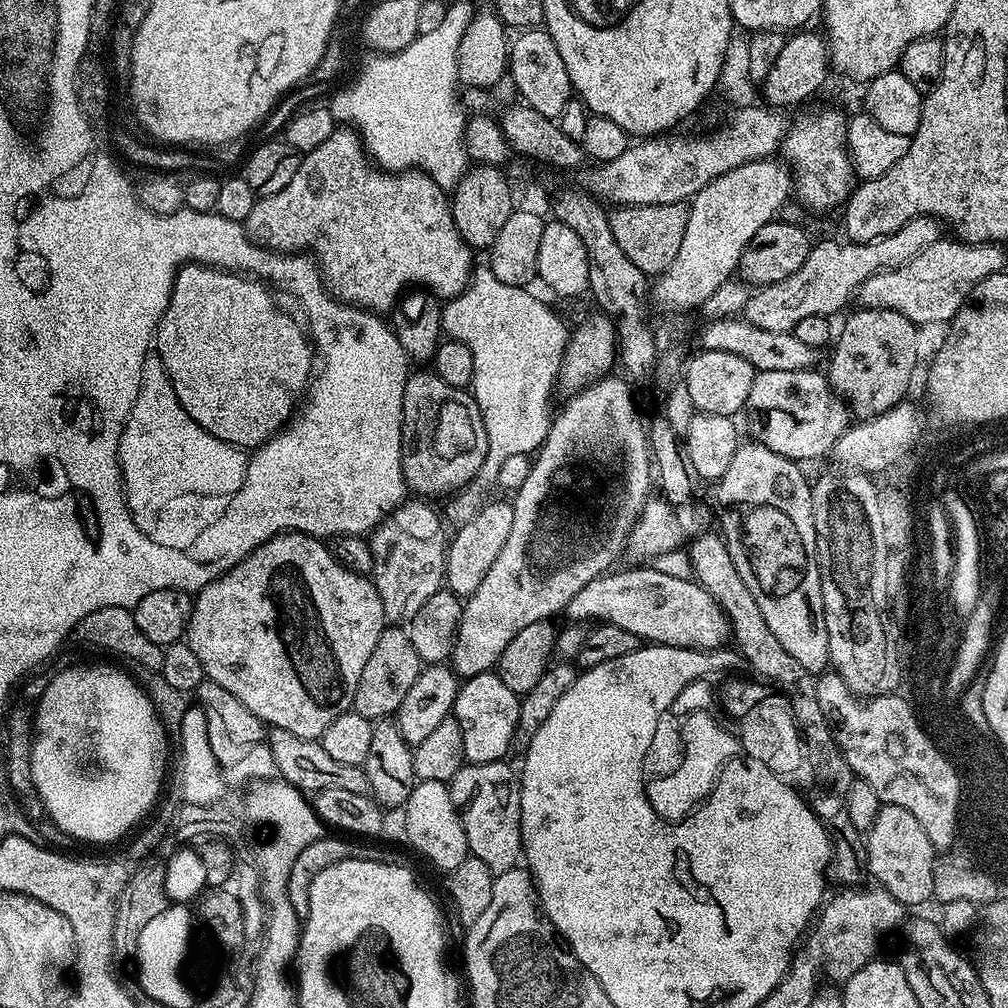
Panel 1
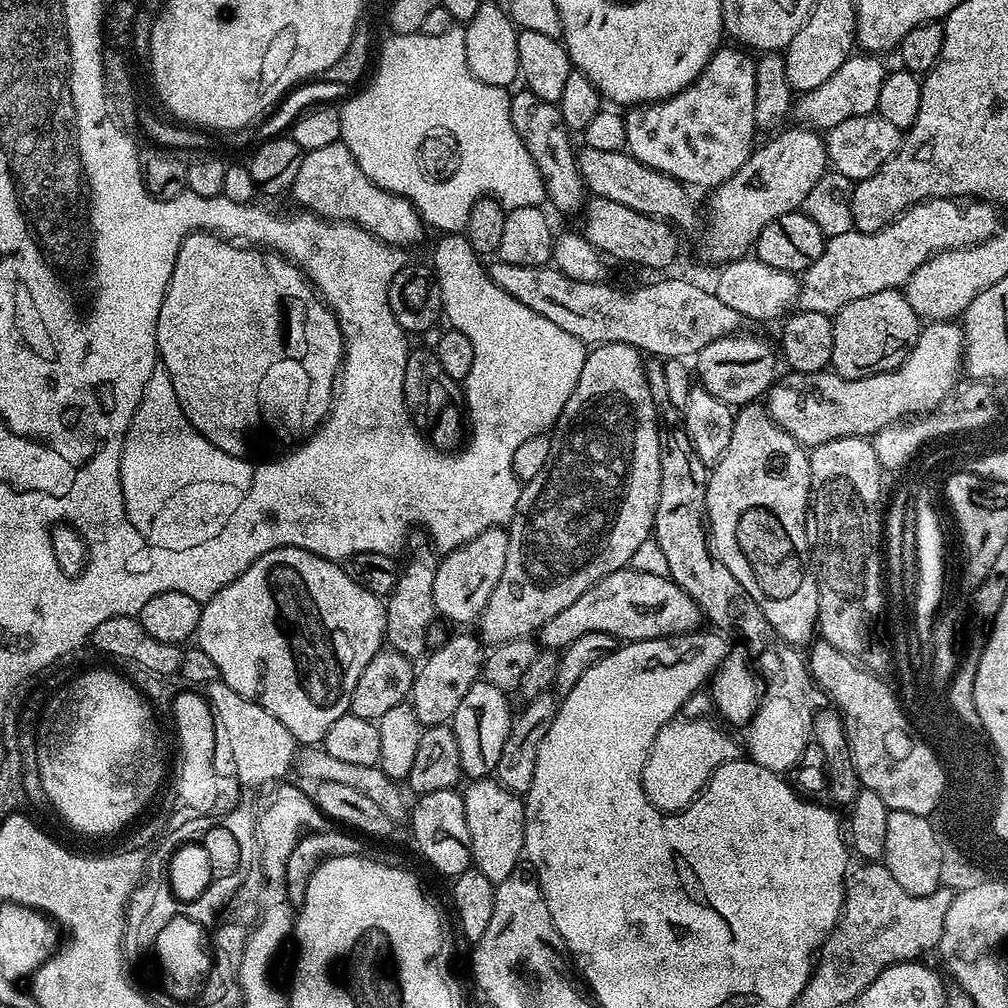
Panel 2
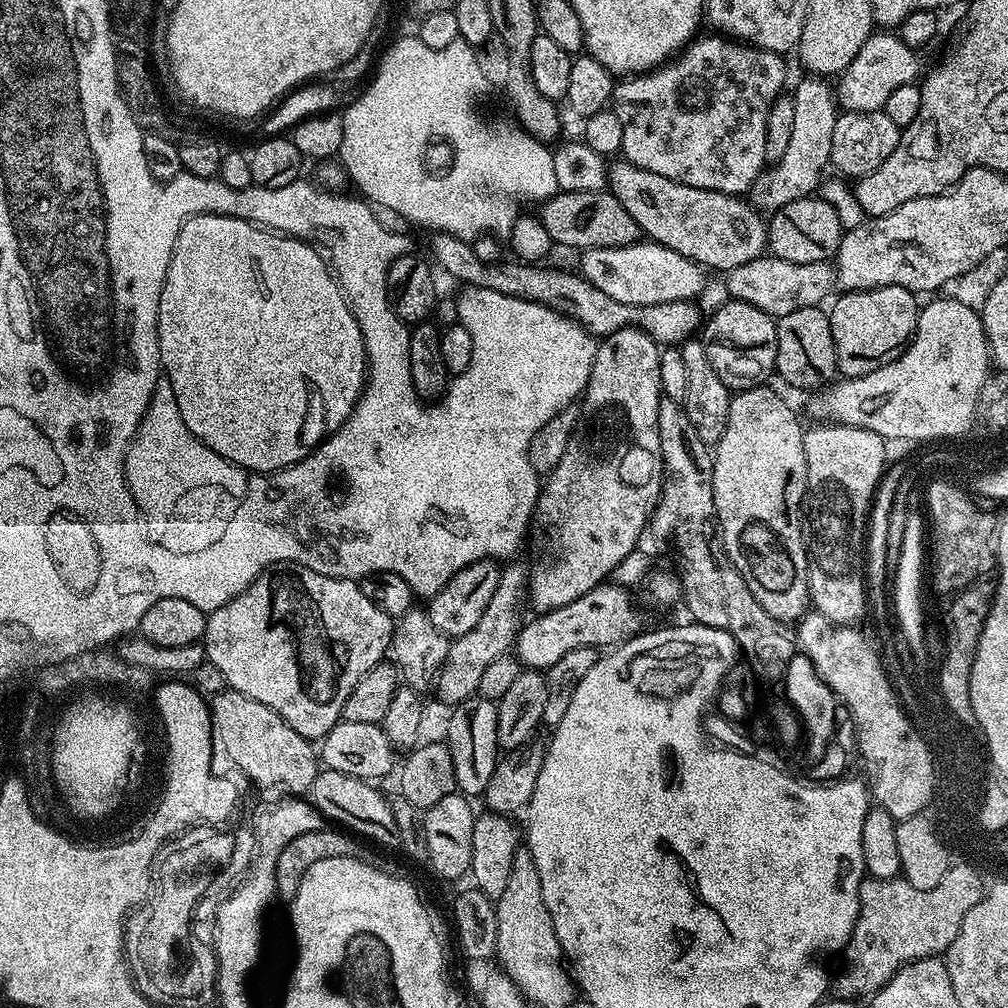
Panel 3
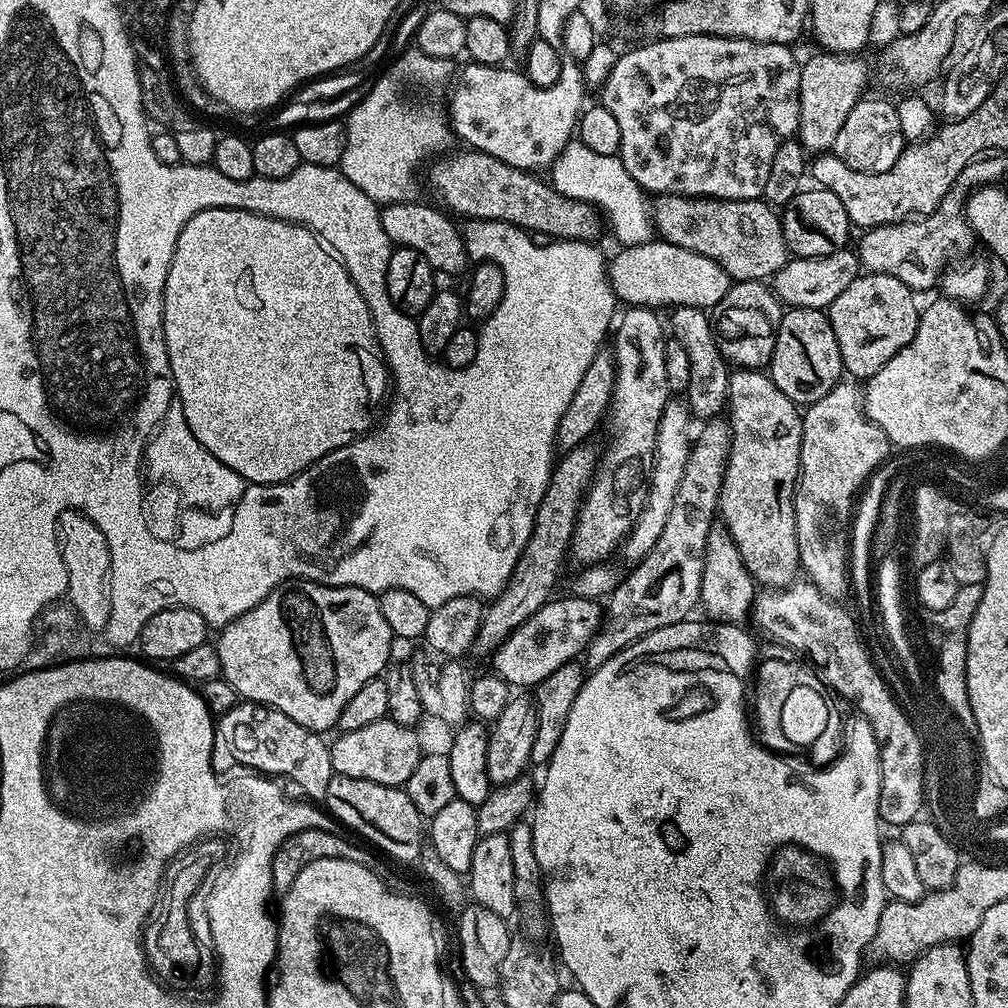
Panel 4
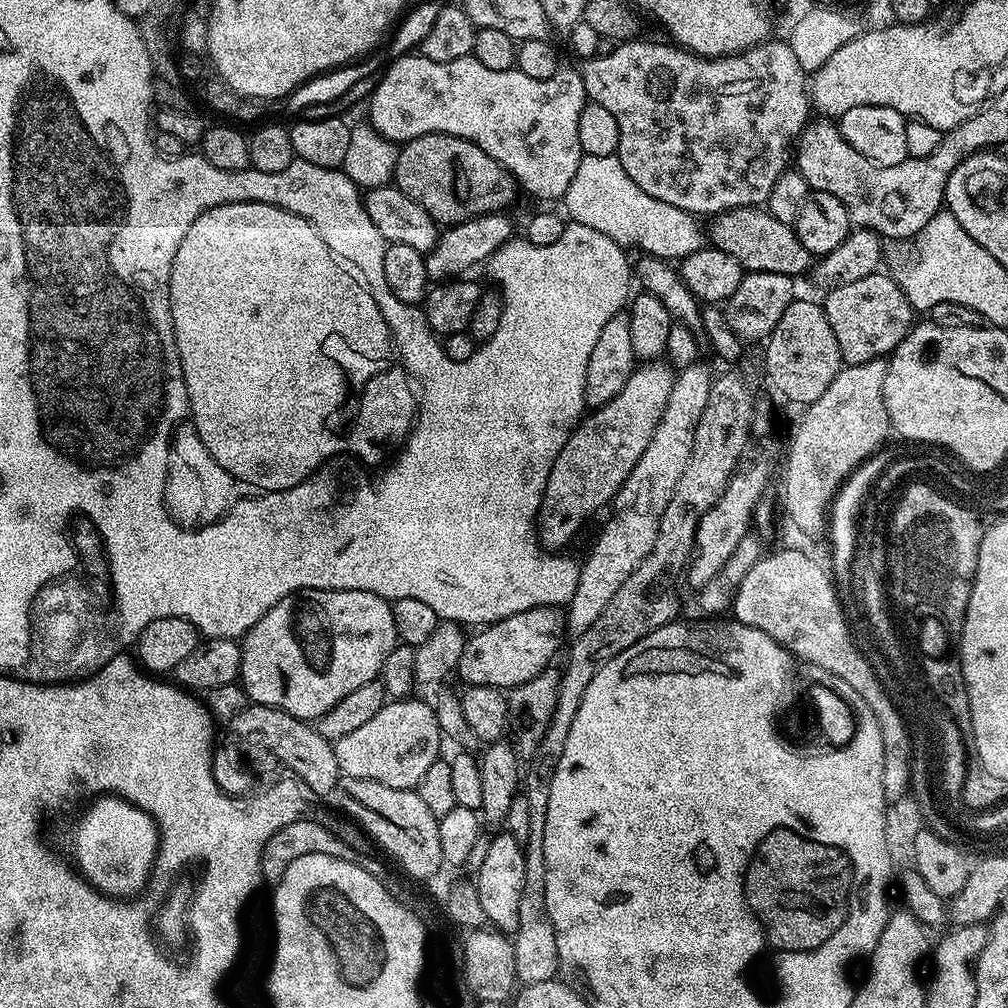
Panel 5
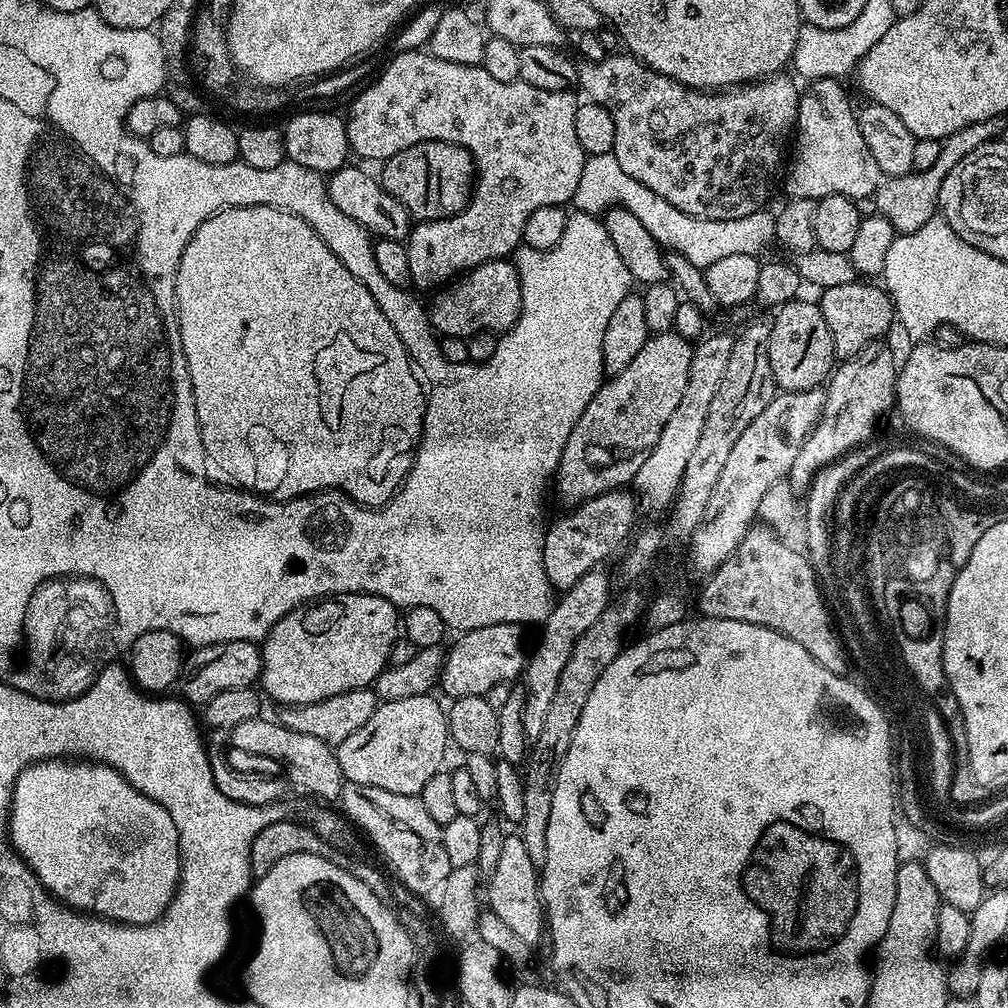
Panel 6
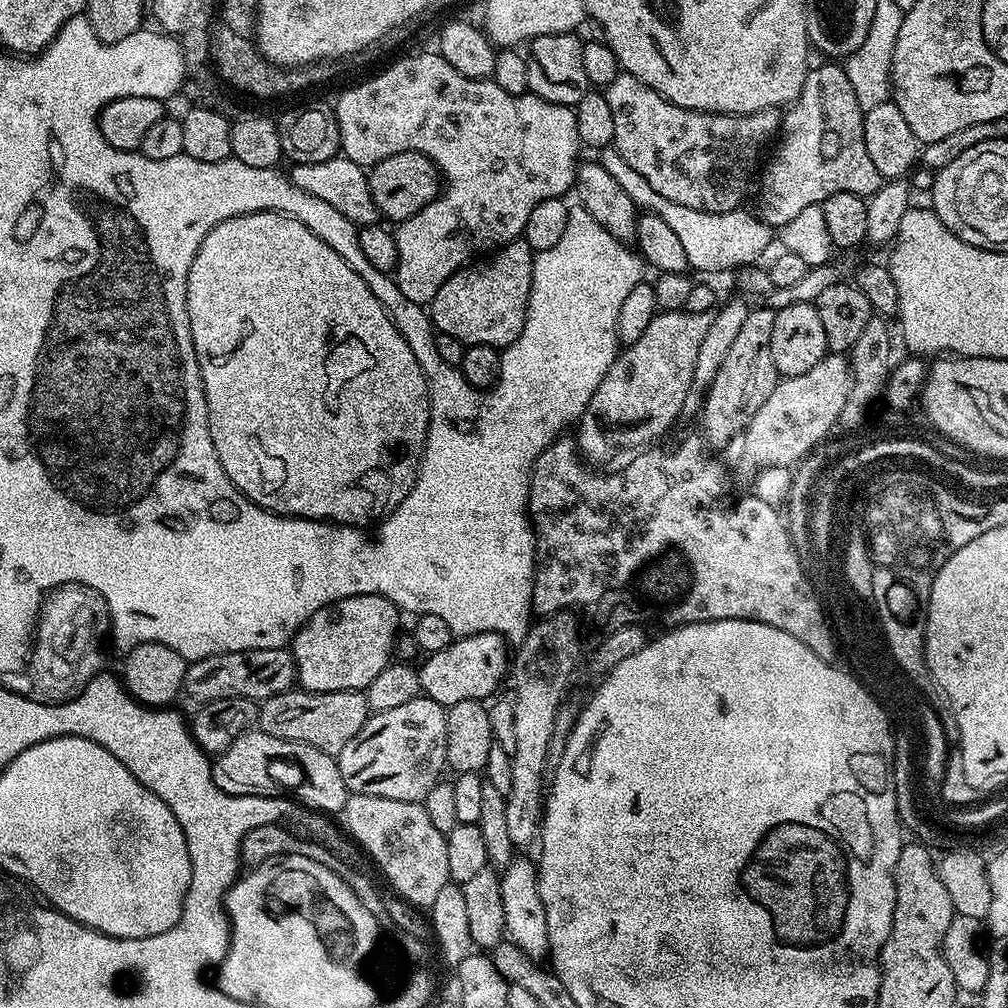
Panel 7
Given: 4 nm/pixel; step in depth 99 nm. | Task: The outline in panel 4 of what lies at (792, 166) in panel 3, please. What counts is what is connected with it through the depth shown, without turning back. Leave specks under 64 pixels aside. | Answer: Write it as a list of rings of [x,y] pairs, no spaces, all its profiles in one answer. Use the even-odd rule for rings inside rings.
[[[817,51],[817,56],[806,59],[800,66],[800,130],[798,139],[801,148],[808,154],[824,154],[834,146],[834,138],[838,138],[838,130],[842,130],[842,122],[846,122],[846,114],[854,110],[854,106],[865,95],[864,87],[868,84],[868,64],[860,54],[837,54],[835,52]]]

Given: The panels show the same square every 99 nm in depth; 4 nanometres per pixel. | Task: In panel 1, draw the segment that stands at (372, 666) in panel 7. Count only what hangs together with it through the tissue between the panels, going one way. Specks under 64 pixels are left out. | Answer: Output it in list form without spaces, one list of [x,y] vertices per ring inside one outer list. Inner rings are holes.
[[[279,532],[274,538],[262,542],[262,546],[258,546],[249,556],[242,558],[242,562],[238,562],[229,572],[223,572],[214,582],[210,582],[195,593],[186,642],[190,650],[198,654],[198,662],[202,662],[205,677],[218,682],[218,686],[225,690],[230,690],[230,694],[234,694],[234,698],[238,698],[238,702],[242,702],[242,706],[246,706],[246,710],[250,710],[259,720],[263,720],[265,725],[290,730],[290,734],[298,734],[298,738],[319,740],[324,735],[326,726],[334,722],[334,718],[352,708],[358,678],[362,678],[362,670],[385,627],[382,600],[368,576],[359,576],[346,570],[346,566],[338,563],[332,555],[331,547],[323,539],[308,536],[304,532]]]

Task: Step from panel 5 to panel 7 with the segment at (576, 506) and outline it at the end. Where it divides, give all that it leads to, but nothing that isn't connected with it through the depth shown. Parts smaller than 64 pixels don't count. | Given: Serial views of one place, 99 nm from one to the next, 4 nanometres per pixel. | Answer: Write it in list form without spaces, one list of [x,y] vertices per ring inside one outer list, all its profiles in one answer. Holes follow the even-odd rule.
[[[657,311],[650,326],[646,326],[646,331],[642,333],[642,338],[627,345],[617,355],[610,370],[606,370],[606,378],[602,378],[598,390],[594,390],[594,398],[590,398],[586,410],[578,421],[580,433],[575,433],[574,439],[578,445],[579,455],[585,461],[596,466],[604,466],[607,465],[604,464],[607,460],[614,459],[619,452],[631,453],[633,450],[643,450],[655,445],[659,441],[656,439],[676,419],[681,419],[686,394],[694,378],[694,362],[698,358],[698,349],[702,347],[702,338],[706,338],[706,330],[712,317],[712,312]]]

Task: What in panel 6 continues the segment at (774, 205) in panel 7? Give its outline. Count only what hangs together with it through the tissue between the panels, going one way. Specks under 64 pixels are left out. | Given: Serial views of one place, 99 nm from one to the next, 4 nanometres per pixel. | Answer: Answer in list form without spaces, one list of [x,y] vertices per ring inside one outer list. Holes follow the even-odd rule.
[[[836,78],[813,80],[800,93],[794,129],[796,153],[792,156],[792,169],[784,184],[789,192],[787,195],[798,200],[814,201],[824,196],[845,196],[864,210],[873,204],[876,207],[873,209],[888,219],[900,234],[926,226],[926,222],[937,215],[940,187],[946,174],[950,174],[950,170],[954,170],[966,154],[997,135],[997,121],[984,120],[950,134],[942,141],[938,162],[934,162],[930,170],[888,176],[872,162],[870,150],[866,150],[866,141],[862,139],[862,130],[858,130],[857,113],[854,108],[852,112],[852,104],[844,97],[844,88],[840,84],[843,83]]]

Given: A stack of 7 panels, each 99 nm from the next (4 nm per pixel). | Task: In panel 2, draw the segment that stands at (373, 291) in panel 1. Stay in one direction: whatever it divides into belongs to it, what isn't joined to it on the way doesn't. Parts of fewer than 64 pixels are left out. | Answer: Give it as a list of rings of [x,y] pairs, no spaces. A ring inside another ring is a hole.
[[[344,143],[321,146],[302,155],[302,166],[290,189],[290,196],[297,200],[299,207],[311,210],[326,220],[350,220],[364,228],[384,244],[409,246],[416,244],[426,233],[426,225],[420,219],[420,211],[410,201],[393,192],[382,190],[358,166],[354,154]]]

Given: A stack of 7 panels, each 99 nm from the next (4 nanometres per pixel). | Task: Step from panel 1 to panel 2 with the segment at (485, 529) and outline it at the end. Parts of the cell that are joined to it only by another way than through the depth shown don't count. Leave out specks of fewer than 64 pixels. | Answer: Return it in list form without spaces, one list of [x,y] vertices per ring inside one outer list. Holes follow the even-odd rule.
[[[503,527],[487,528],[461,548],[439,557],[435,565],[433,594],[434,606],[441,617],[444,615],[456,624],[464,624],[460,626],[468,626],[471,620],[472,623],[479,621],[494,586],[498,586],[498,578],[502,578],[502,570],[506,570],[507,545],[508,534]]]

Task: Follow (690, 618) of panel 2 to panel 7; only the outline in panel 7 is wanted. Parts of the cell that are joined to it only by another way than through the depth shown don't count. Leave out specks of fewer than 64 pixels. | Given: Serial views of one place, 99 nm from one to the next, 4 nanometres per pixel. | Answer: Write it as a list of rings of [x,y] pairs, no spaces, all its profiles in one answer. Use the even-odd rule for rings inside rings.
[[[483,632],[473,636],[461,636],[453,639],[446,650],[438,650],[427,657],[428,660],[424,665],[419,665],[420,673],[420,691],[423,695],[428,696],[434,702],[443,704],[445,709],[453,708],[458,702],[470,702],[478,700],[487,701],[487,696],[499,686],[505,683],[506,677],[510,672],[510,648],[504,637],[497,632]]]

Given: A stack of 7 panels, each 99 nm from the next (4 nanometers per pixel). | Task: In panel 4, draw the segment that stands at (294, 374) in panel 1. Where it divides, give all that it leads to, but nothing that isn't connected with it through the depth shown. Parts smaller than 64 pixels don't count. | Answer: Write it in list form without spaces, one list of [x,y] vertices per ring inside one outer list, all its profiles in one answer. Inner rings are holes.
[[[237,208],[202,210],[182,226],[164,287],[164,341],[170,358],[172,381],[176,383],[175,399],[180,400],[186,423],[194,437],[219,462],[237,472],[249,485],[281,484],[309,468],[318,458],[354,442],[373,427],[372,412],[380,404],[384,391],[390,388],[390,373],[380,352],[370,306],[352,281],[343,264],[308,227],[275,220],[257,212]]]

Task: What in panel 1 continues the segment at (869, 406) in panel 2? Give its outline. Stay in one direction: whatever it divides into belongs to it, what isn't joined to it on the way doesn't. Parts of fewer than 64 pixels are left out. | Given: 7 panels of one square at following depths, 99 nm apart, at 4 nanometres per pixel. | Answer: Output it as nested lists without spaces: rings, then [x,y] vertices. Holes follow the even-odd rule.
[[[766,370],[757,372],[744,403],[751,439],[774,454],[797,462],[827,457],[850,427],[850,409],[828,385],[820,370]]]

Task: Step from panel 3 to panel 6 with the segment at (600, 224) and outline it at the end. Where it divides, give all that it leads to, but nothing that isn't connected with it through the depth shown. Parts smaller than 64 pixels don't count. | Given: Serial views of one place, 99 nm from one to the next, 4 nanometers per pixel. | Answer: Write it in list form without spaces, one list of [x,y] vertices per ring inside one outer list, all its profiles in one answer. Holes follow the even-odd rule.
[[[441,140],[418,142],[398,150],[389,160],[383,161],[378,179],[389,192],[417,221],[448,220],[467,206],[474,195],[476,165],[472,156],[457,144]]]

